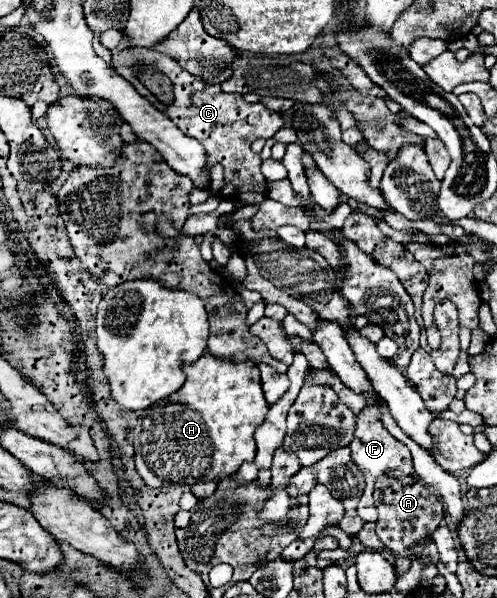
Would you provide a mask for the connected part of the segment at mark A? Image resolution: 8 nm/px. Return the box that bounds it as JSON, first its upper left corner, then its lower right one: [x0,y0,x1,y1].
[374,471,444,577]

